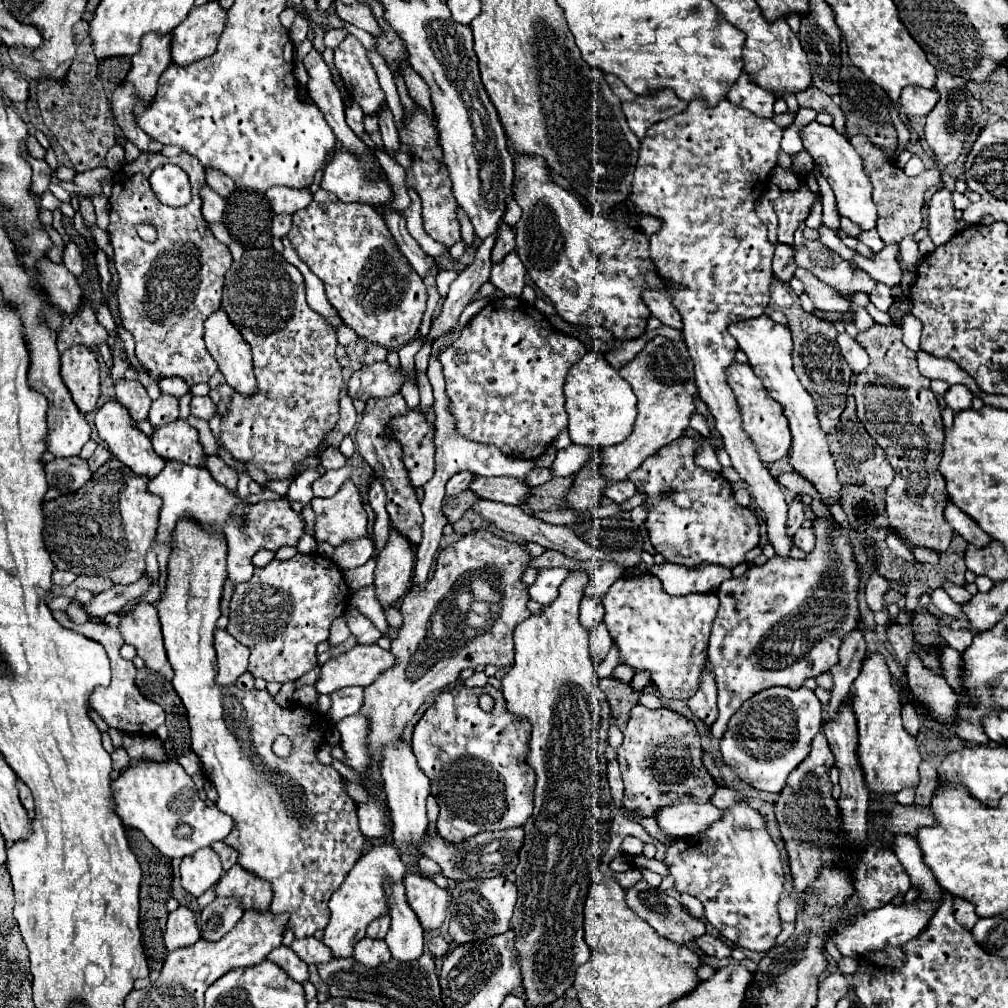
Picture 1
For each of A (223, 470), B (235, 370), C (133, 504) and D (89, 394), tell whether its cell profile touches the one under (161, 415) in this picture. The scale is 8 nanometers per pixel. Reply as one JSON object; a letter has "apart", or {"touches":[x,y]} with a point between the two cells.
{"A":"apart","B":"apart","C":"apart","D":"apart"}

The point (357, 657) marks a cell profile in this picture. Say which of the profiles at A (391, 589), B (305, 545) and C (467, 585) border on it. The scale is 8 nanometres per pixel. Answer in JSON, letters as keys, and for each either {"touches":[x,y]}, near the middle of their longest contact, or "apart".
{"A":"apart","B":"apart","C":{"touches":[384,669]}}

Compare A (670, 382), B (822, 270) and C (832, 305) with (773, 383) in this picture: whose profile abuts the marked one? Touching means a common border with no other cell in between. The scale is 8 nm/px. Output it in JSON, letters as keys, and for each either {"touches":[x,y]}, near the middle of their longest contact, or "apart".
{"A":"apart","B":"apart","C":"apart"}

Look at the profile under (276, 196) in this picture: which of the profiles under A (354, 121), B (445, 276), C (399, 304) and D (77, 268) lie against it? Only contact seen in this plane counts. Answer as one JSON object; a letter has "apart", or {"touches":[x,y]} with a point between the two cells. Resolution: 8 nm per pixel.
{"A":"apart","B":"apart","C":{"touches":[302,209]},"D":"apart"}

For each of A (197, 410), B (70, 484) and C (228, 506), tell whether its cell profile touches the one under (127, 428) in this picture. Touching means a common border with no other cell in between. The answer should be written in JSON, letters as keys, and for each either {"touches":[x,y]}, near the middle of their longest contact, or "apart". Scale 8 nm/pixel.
{"A":"apart","B":"apart","C":{"touches":[159,472]}}

